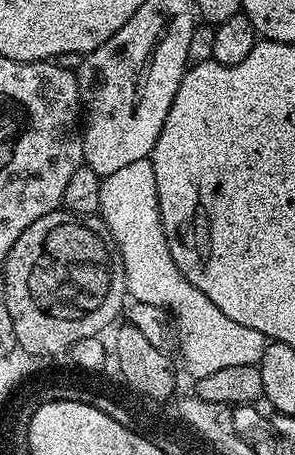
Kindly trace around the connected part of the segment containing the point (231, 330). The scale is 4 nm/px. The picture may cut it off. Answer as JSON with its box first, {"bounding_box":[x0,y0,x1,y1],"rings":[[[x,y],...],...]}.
{"bounding_box":[98,158,269,379],"rings":[[[142,158],[134,164],[129,164],[119,171],[106,175],[101,184],[101,204],[98,217],[109,228],[117,248],[121,252],[121,260],[125,268],[125,280],[127,281],[128,295],[136,302],[145,304],[157,304],[167,311],[173,319],[173,330],[179,333],[179,350],[183,353],[183,362],[191,373],[192,379],[201,376],[210,376],[220,368],[233,368],[237,364],[249,364],[258,366],[265,348],[269,345],[269,339],[254,328],[245,328],[245,324],[237,324],[237,320],[229,320],[205,292],[193,288],[185,276],[173,264],[173,256],[169,252],[169,244],[165,240],[163,224],[159,221],[159,197],[157,196],[157,176],[153,176],[153,164],[150,160]]]}

